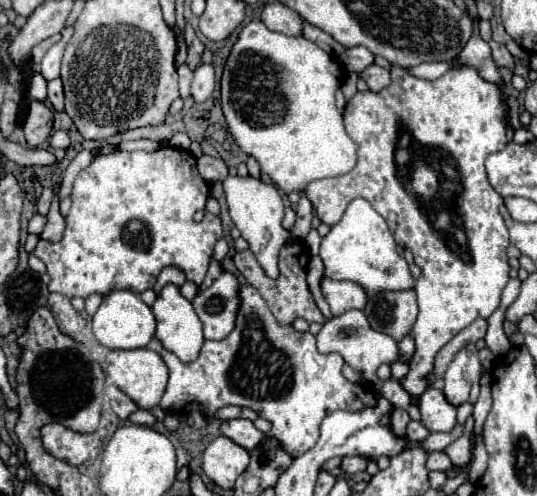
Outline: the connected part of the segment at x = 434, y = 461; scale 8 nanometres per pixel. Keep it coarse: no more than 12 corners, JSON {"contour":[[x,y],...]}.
{"contour":[[430,452],[428,470],[450,470],[452,462],[444,452]]}

